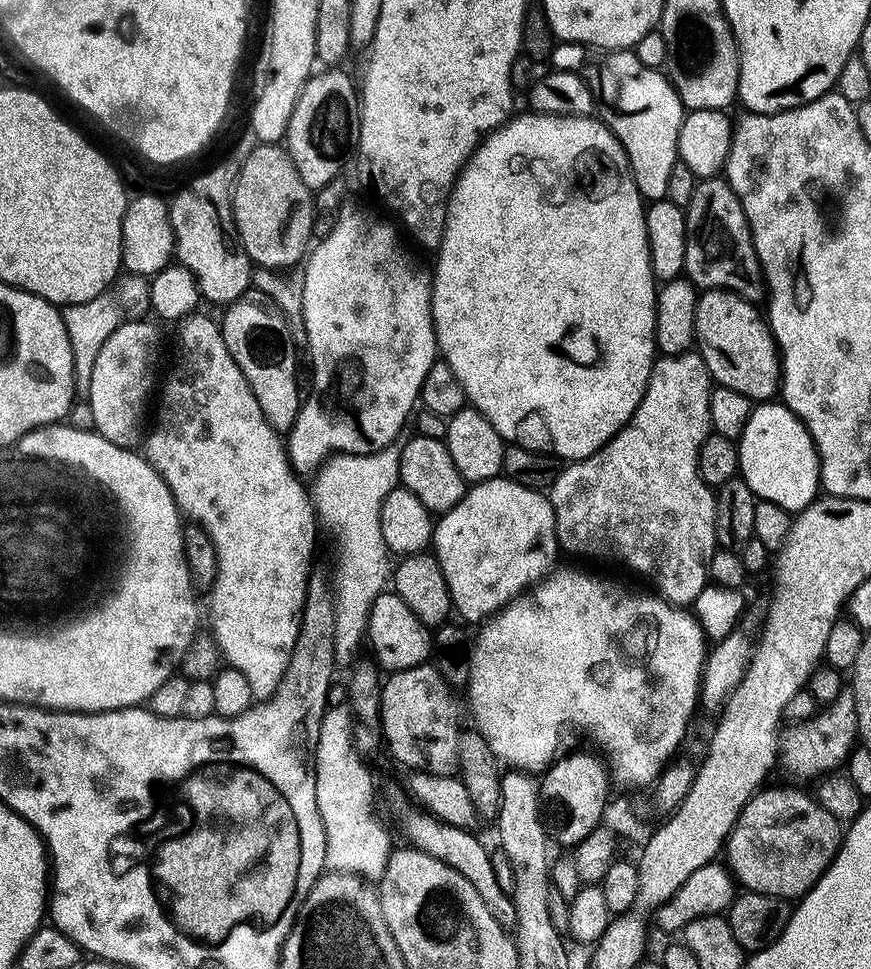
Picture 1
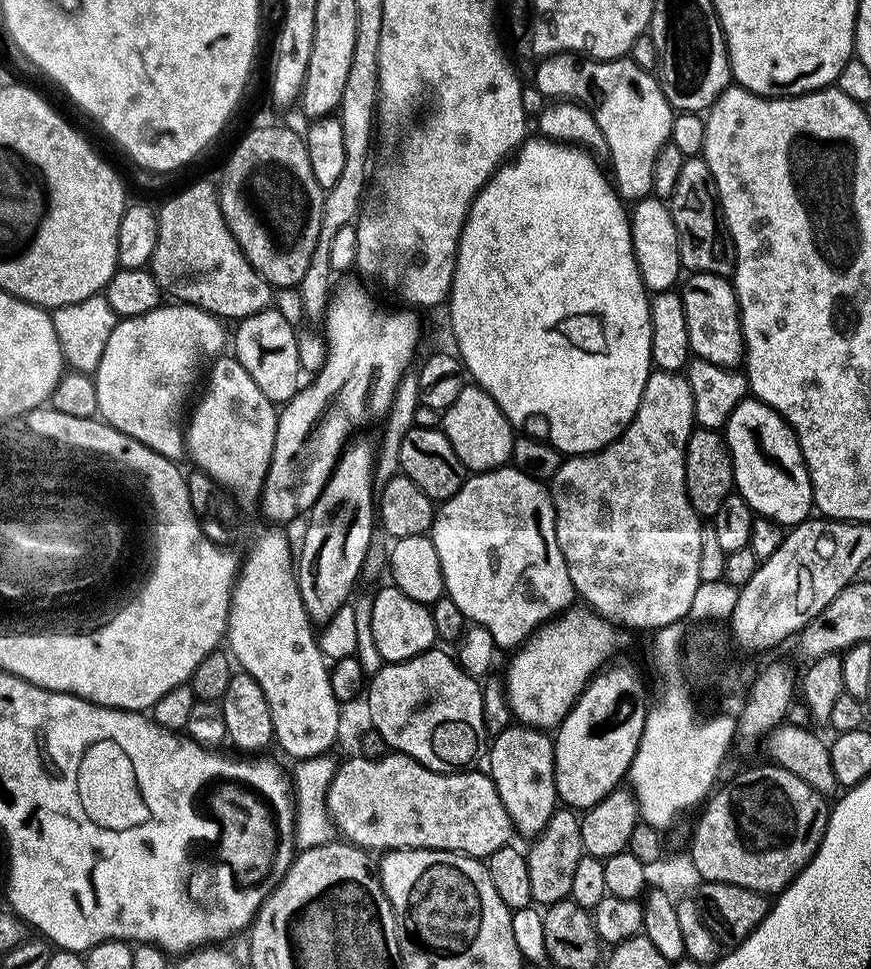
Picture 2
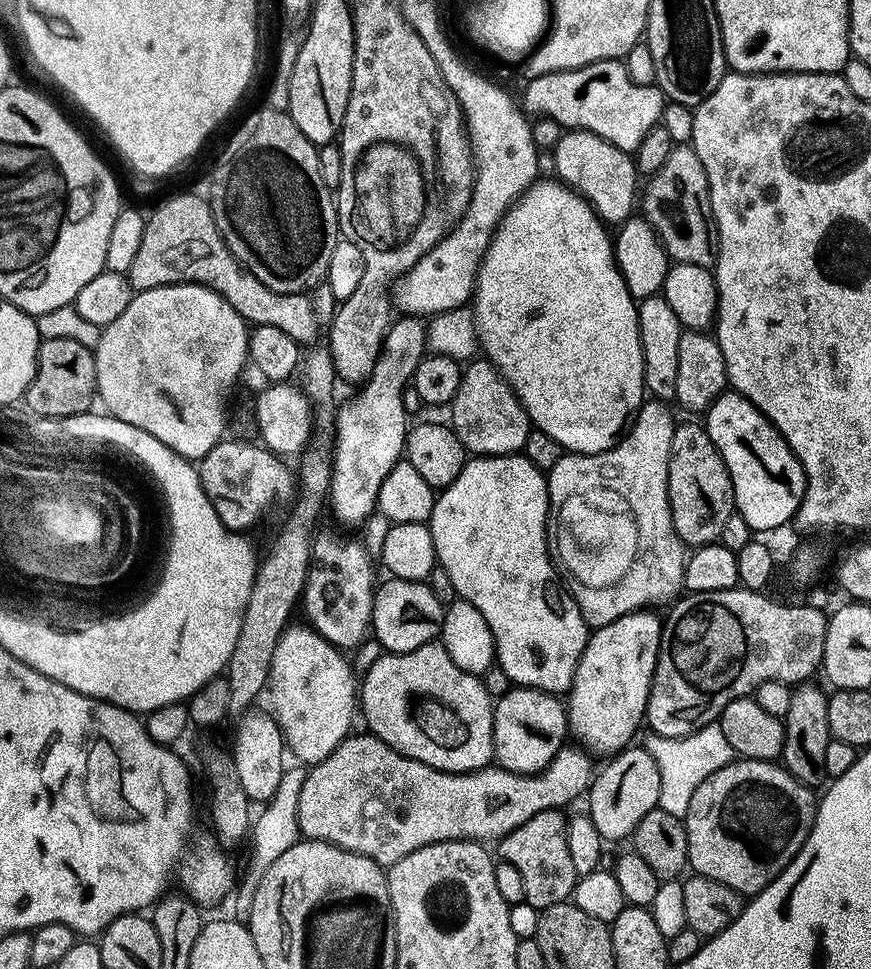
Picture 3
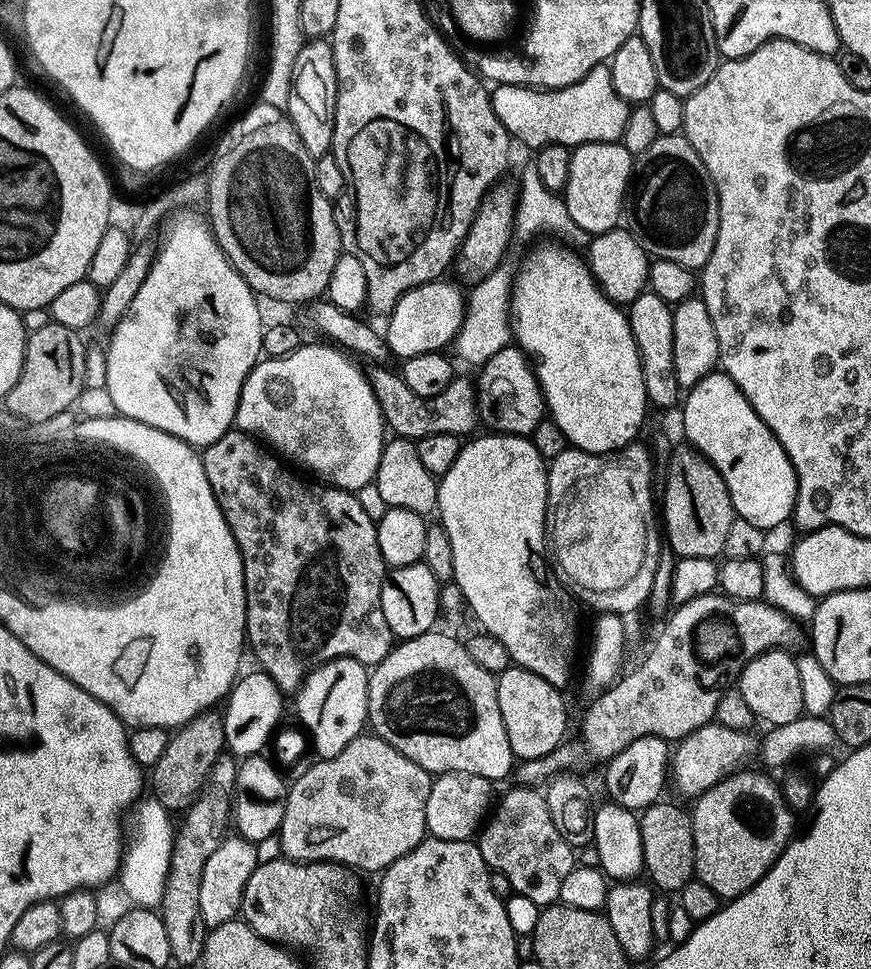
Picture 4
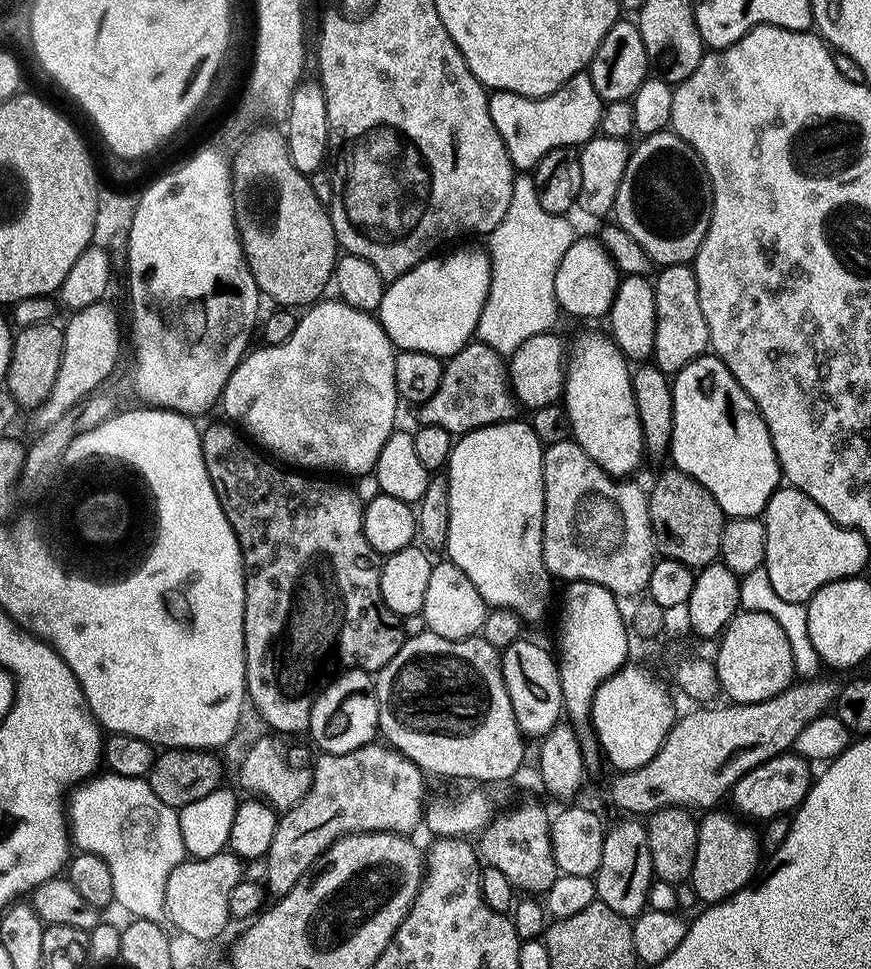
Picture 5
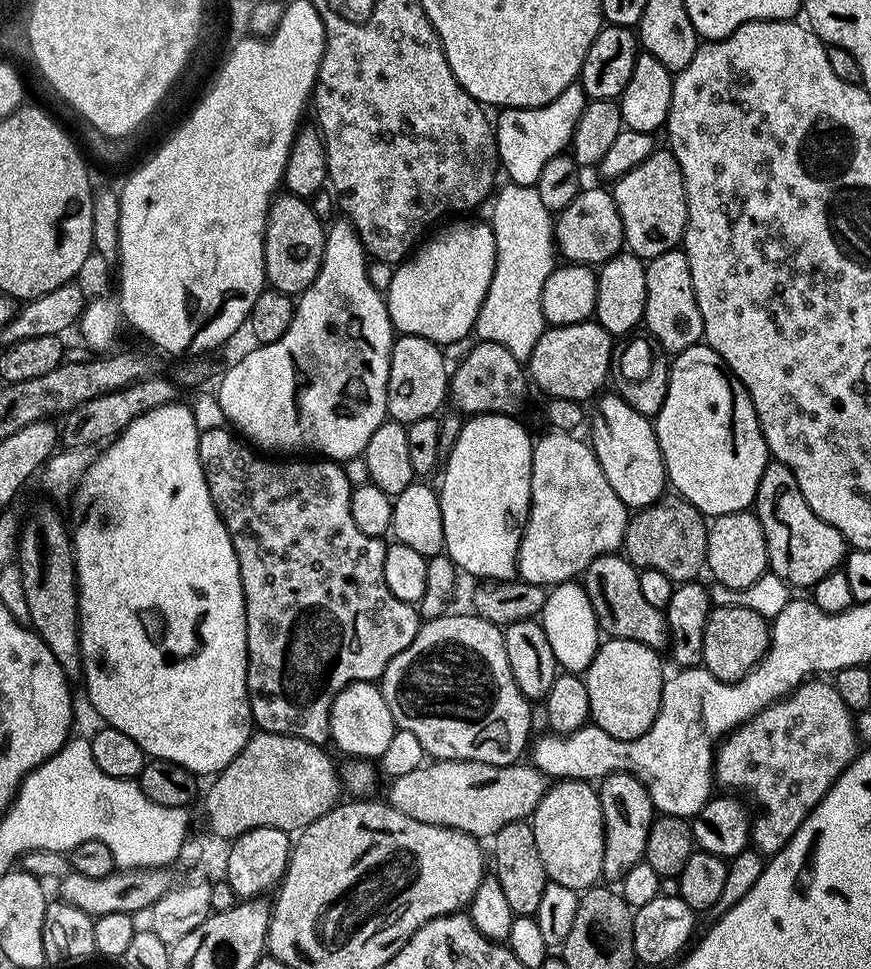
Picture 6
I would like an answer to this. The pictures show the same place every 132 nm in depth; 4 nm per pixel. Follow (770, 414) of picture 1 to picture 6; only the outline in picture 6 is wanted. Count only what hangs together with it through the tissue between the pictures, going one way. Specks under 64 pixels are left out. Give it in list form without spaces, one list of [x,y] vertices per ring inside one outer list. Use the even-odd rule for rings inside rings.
[[[706,342],[675,353],[668,370],[666,402],[662,402],[662,410],[654,417],[654,427],[664,455],[667,483],[671,487],[673,484],[680,491],[677,493],[689,500],[705,517],[742,512],[755,505],[760,479],[770,463],[768,443],[764,441],[748,391],[725,371],[720,357]]]

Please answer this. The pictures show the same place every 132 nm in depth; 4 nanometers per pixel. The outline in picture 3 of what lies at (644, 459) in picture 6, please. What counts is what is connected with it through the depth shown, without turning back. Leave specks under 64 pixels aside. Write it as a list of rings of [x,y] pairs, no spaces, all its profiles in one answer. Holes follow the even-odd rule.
[[[556,178],[544,179],[537,179],[535,184],[531,184],[512,203],[512,207],[502,217],[500,225],[496,227],[490,246],[484,255],[484,261],[480,263],[474,293],[478,344],[482,352],[484,348],[483,355],[491,360],[495,368],[508,379],[509,386],[515,390],[517,398],[522,402],[526,414],[531,418],[535,427],[550,434],[550,438],[554,438],[554,442],[561,444],[569,453],[593,456],[595,452],[605,452],[620,443],[626,429],[631,425],[636,413],[640,411],[640,405],[646,400],[644,355],[640,341],[640,323],[636,313],[638,304],[629,292],[619,266],[616,265],[614,240],[604,221],[567,184]]]

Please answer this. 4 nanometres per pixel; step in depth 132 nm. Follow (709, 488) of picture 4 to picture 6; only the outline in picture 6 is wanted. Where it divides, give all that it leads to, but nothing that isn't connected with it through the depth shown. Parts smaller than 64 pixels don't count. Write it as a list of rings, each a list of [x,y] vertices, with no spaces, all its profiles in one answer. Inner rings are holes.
[[[661,498],[651,508],[643,509],[637,520],[636,517],[629,519],[622,548],[637,569],[661,571],[673,582],[692,582],[699,577],[696,575],[700,568],[702,572],[708,558],[709,525],[704,513],[698,511],[689,500],[668,499]]]

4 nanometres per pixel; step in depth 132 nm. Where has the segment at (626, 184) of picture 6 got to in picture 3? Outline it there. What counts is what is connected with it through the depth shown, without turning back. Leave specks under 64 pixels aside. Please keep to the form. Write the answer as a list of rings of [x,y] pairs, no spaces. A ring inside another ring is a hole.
[[[690,146],[673,147],[662,168],[642,188],[642,215],[655,230],[673,261],[711,269],[716,263],[718,237],[714,231],[710,186],[698,154]]]

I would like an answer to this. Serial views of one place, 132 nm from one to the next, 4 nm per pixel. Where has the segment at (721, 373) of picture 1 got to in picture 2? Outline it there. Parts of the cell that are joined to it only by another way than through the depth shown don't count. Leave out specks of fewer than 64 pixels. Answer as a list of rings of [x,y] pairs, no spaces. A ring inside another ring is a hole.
[[[694,272],[683,281],[679,294],[686,310],[686,330],[690,334],[692,356],[714,362],[714,366],[736,368],[744,359],[744,335],[731,279],[709,272]]]

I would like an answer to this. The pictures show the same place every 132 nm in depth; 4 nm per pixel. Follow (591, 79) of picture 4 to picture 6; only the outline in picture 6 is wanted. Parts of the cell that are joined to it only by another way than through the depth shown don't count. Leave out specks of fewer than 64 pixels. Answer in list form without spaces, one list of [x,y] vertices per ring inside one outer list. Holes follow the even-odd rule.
[[[574,83],[566,86],[566,90],[562,90],[562,94],[558,94],[558,98],[546,106],[503,109],[499,113],[500,121],[497,119],[494,124],[496,154],[503,175],[505,172],[513,184],[535,185],[538,174],[542,174],[542,166],[571,145],[572,135],[585,105],[584,89],[579,83]]]

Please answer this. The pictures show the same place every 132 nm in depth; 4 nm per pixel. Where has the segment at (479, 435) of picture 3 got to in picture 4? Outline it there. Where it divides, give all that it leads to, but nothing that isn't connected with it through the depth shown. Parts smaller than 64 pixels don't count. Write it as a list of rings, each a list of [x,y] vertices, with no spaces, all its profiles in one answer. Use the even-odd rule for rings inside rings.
[[[518,346],[498,350],[494,358],[479,365],[480,377],[475,377],[476,404],[479,419],[496,434],[531,437],[534,426],[546,418],[544,392],[536,377],[533,361]]]

